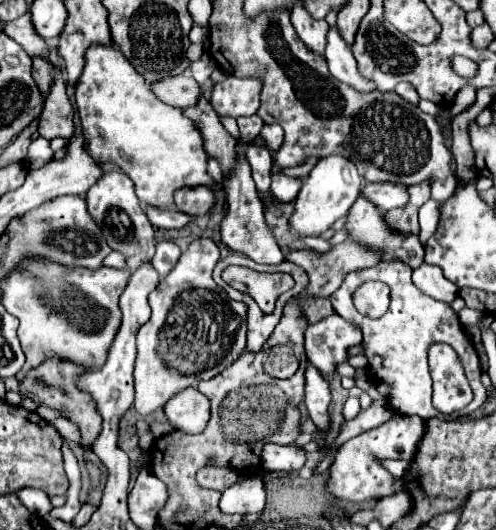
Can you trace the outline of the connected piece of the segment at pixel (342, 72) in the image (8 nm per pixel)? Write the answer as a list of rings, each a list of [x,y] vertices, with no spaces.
[[[336,28],[328,30],[328,44],[326,44],[326,62],[328,68],[332,72],[334,78],[338,78],[340,82],[356,88],[358,92],[374,92],[378,90],[376,84],[368,78],[364,78],[358,68],[356,68],[356,60],[350,52],[350,48],[344,44],[344,40],[338,36]]]

